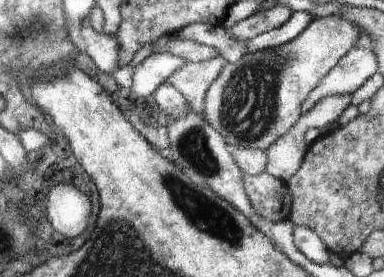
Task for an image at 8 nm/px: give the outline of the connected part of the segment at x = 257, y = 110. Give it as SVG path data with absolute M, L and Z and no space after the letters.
M342 16L316 17L294 40L243 55L233 63L226 63L218 78L206 91L204 115L212 128L231 146L243 149L268 150L278 138L288 134L301 117L301 106L315 86L340 62L345 54L356 47L362 28Z

